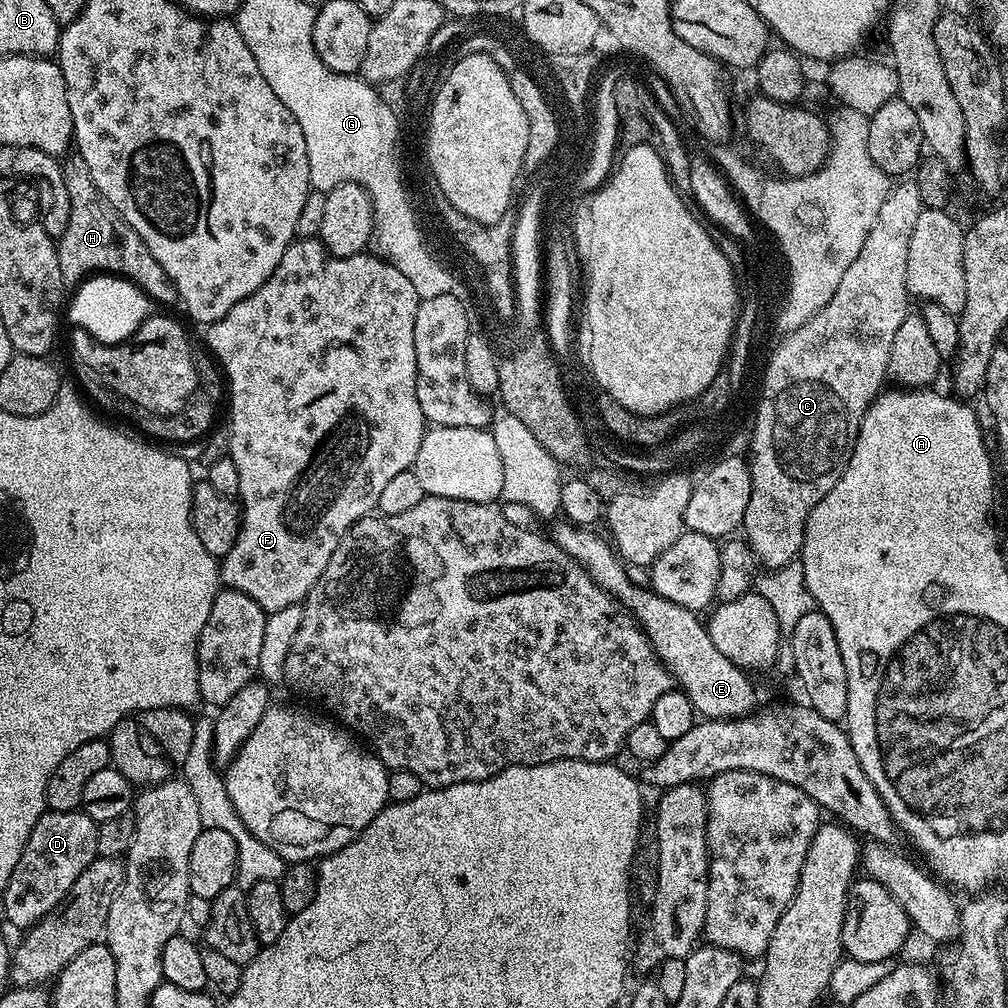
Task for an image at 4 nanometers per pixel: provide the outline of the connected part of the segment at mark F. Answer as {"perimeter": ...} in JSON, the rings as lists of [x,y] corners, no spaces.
{"perimeter":[[[295,239],[282,254],[282,262],[274,266],[274,274],[254,294],[242,298],[221,320],[207,325],[208,344],[214,355],[220,359],[224,372],[228,375],[228,388],[232,391],[232,433],[228,436],[227,455],[238,466],[239,499],[242,501],[240,533],[230,546],[228,553],[219,561],[220,583],[226,588],[236,588],[242,594],[254,598],[258,606],[268,612],[286,610],[300,604],[308,597],[308,592],[322,578],[330,554],[338,550],[342,538],[376,508],[382,489],[394,477],[413,467],[426,431],[426,421],[422,406],[418,406],[416,389],[416,355],[414,354],[414,318],[418,314],[420,299],[414,282],[402,274],[393,264],[379,255],[332,256],[324,249],[319,239]]]}

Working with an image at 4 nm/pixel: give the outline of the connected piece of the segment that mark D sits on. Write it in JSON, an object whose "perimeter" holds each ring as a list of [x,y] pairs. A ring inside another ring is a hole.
{"perimeter":[[[45,810],[42,813],[34,830],[30,830],[22,858],[18,858],[18,866],[14,866],[14,874],[10,874],[10,882],[6,882],[6,890],[2,894],[4,916],[14,927],[27,930],[39,924],[42,917],[53,912],[66,899],[74,882],[78,882],[78,874],[98,858],[96,825],[96,821],[83,810]]]}

